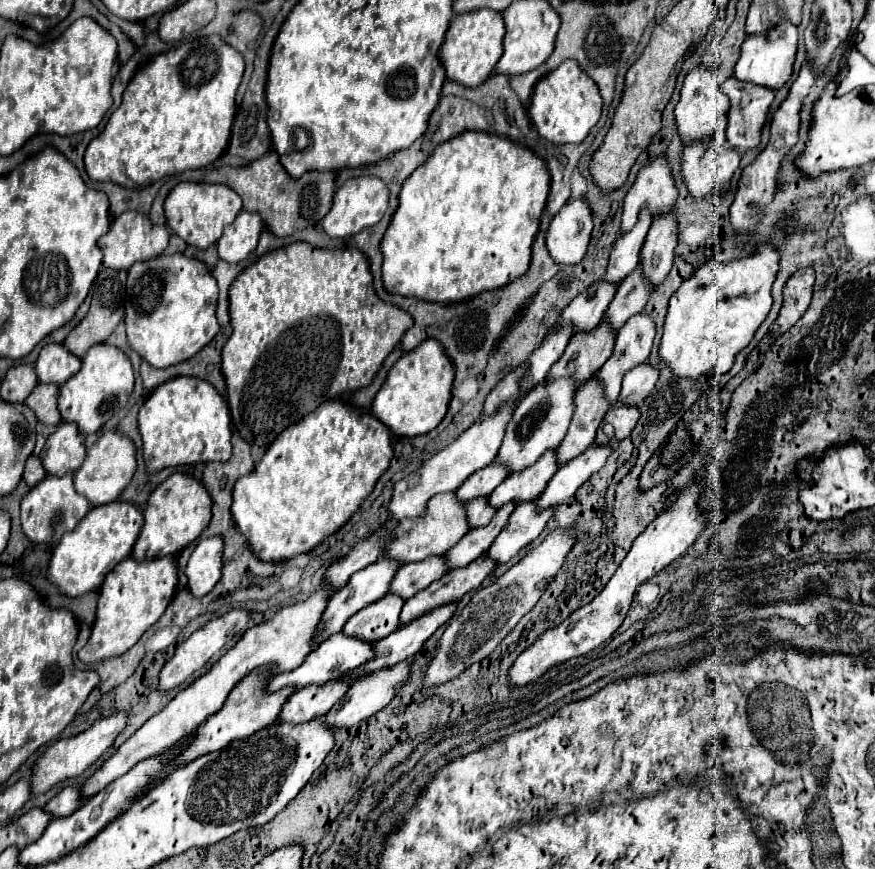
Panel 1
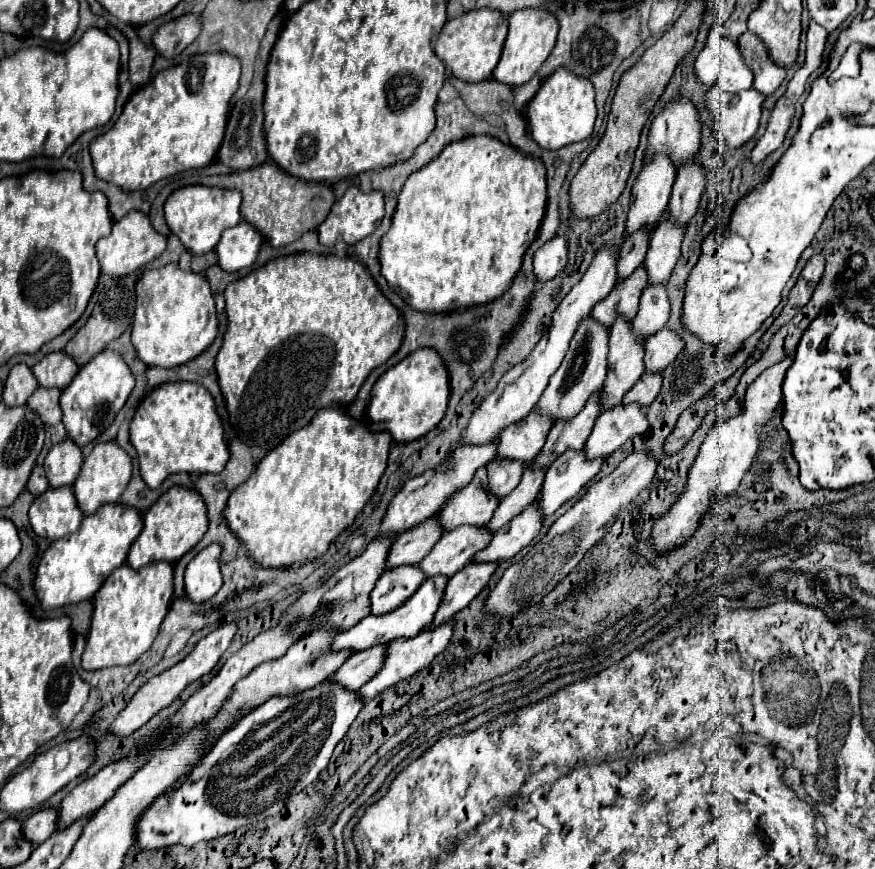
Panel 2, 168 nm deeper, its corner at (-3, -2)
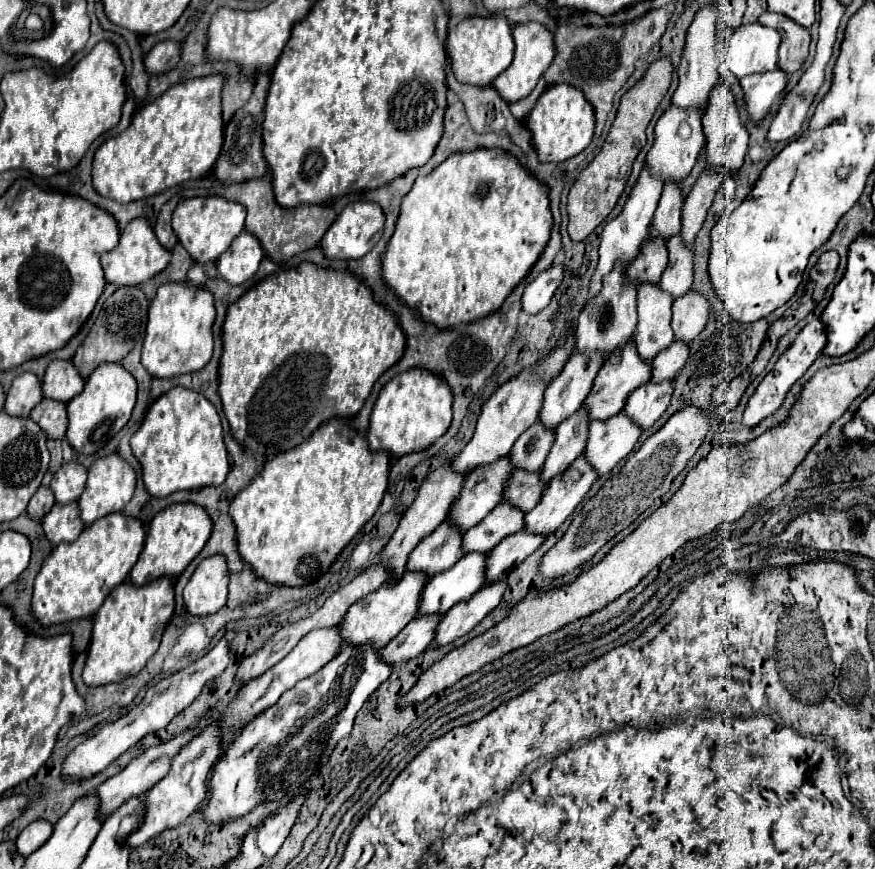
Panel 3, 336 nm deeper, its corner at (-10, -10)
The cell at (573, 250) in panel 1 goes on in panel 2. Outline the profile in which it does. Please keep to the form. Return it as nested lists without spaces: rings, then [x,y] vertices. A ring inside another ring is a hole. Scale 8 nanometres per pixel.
[[[556,235],[552,241],[544,243],[536,253],[534,253],[534,279],[536,281],[550,281],[562,269],[566,267],[568,261],[568,247],[564,235]]]

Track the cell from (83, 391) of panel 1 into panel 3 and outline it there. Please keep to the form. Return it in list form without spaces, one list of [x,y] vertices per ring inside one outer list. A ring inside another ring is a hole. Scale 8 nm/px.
[[[119,363],[99,365],[99,369],[95,369],[89,375],[89,379],[85,381],[83,393],[73,397],[67,403],[69,445],[77,453],[83,453],[83,455],[91,455],[91,453],[99,451],[101,447],[105,447],[105,443],[115,433],[119,433],[125,427],[125,423],[129,421],[133,405],[135,405],[135,397],[137,397],[135,379],[131,377],[131,373],[127,373],[127,369],[123,369],[123,365],[119,365]]]

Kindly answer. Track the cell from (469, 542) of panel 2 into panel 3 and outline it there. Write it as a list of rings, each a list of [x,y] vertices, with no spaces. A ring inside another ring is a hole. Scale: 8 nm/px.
[[[499,503],[499,507],[463,535],[463,555],[489,553],[503,537],[519,529],[523,529],[523,513],[511,505]]]

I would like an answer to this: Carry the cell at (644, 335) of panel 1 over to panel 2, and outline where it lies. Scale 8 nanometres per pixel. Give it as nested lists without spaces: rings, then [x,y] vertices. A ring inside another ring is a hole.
[[[664,283],[648,285],[640,299],[640,309],[634,317],[634,329],[636,333],[650,337],[656,333],[656,329],[662,329],[670,315],[670,301],[668,291]]]

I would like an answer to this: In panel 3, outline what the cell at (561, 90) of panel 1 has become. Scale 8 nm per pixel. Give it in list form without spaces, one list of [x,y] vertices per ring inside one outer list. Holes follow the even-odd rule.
[[[567,83],[551,85],[537,99],[533,111],[527,117],[527,127],[533,135],[533,147],[537,147],[537,155],[541,163],[565,161],[585,147],[589,147],[593,131],[595,131],[595,109],[583,97],[581,89],[575,89]]]

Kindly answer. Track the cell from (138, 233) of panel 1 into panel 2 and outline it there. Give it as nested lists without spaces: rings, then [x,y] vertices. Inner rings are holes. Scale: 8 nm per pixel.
[[[130,211],[120,221],[114,223],[112,233],[108,237],[104,237],[96,243],[96,257],[100,261],[100,269],[104,275],[122,277],[122,275],[134,273],[136,269],[142,269],[150,261],[158,259],[164,249],[166,249],[166,237],[152,229],[150,219],[140,211]]]

